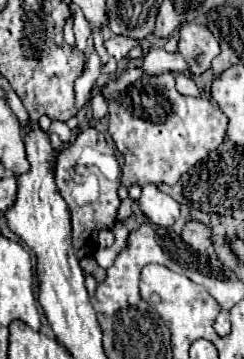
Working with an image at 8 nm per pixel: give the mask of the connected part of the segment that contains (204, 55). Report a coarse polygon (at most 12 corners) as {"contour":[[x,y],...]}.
{"contour":[[207,26],[179,28],[179,54],[189,72],[203,74],[221,52]]}

